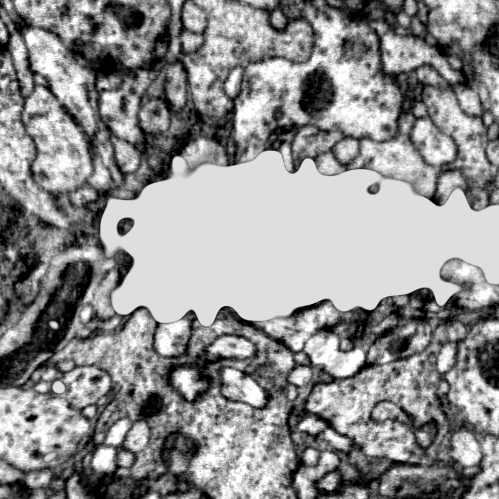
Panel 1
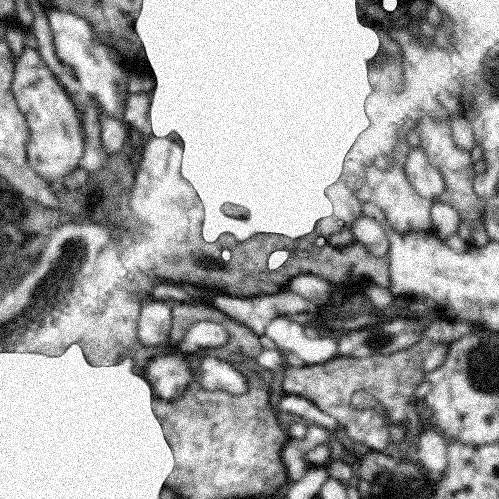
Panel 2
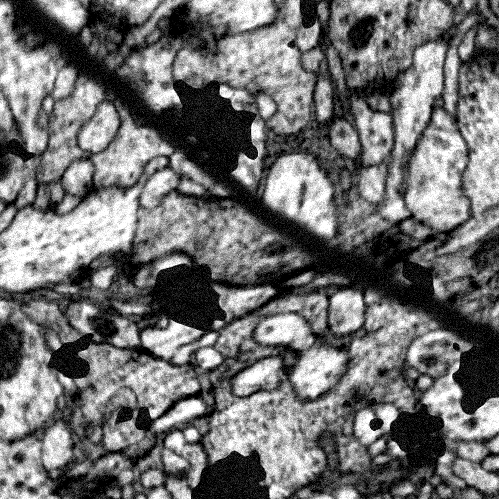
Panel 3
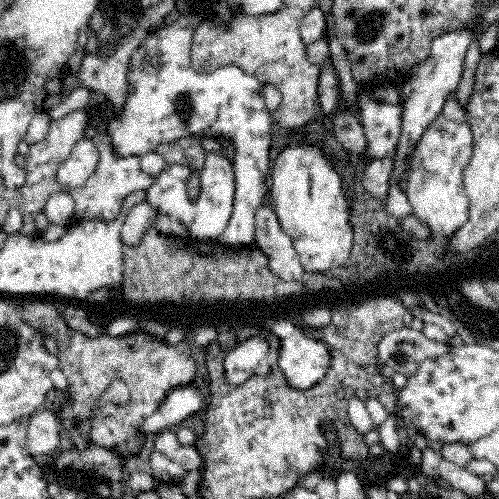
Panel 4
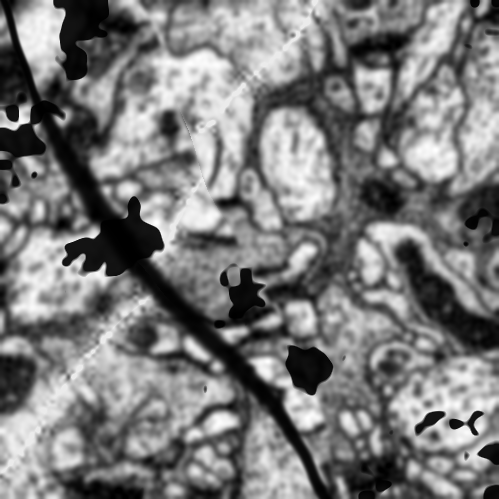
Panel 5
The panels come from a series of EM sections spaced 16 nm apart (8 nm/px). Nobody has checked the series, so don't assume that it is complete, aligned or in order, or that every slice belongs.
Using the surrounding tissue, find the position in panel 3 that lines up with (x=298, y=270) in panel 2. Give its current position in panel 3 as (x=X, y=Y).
(x=186, y=248)

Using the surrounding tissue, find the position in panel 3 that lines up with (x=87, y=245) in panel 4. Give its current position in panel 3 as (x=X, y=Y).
(x=101, y=213)

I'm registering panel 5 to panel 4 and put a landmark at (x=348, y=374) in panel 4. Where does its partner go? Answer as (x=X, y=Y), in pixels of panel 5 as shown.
(x=338, y=383)

